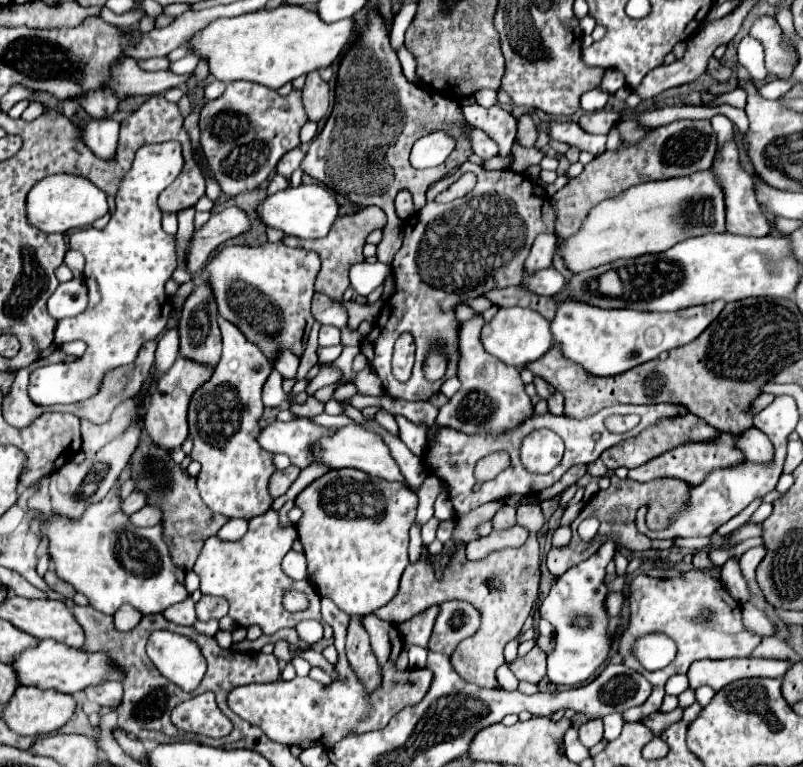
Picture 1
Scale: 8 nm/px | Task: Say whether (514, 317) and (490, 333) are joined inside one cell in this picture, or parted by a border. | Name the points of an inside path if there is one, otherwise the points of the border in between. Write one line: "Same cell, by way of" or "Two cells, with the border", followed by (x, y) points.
Same cell, by way of (505, 331)

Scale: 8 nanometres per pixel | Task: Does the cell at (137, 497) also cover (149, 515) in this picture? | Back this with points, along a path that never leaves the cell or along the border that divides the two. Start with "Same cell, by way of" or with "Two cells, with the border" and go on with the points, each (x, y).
Two cells, with the border (128, 517), (129, 515), (135, 514), (136, 512), (138, 512), (138, 510), (141, 510), (142, 508), (144, 508), (144, 506), (147, 505)

